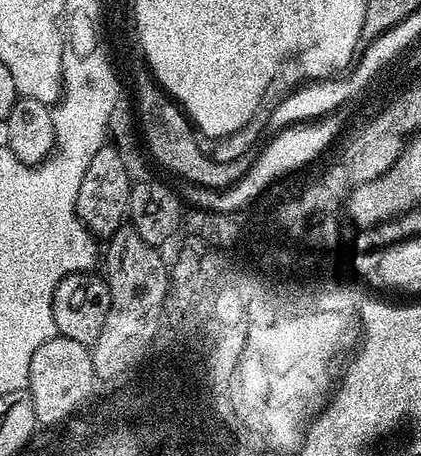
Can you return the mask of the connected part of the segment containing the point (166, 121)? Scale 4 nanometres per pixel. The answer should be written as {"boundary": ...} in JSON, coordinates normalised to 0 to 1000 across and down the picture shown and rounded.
{"boundary":[[[342,184],[335,191],[335,239],[337,263],[344,274],[333,283],[333,298],[347,305],[347,325],[366,340],[366,351],[385,368],[397,368],[413,386],[425,386],[425,397],[444,404],[470,404],[480,412],[515,412],[520,417],[546,412],[570,390],[580,390],[580,382],[589,382],[589,373],[601,364],[606,353],[606,336],[601,331],[584,333],[561,346],[558,353],[546,355],[513,355],[508,353],[496,331],[487,322],[470,318],[473,300],[466,296],[463,283],[456,279],[442,248],[423,252],[413,237],[397,228],[385,211],[375,208],[375,189],[366,184]]]}

